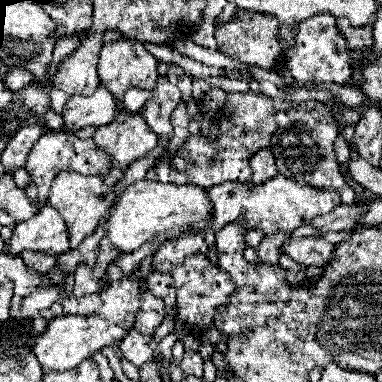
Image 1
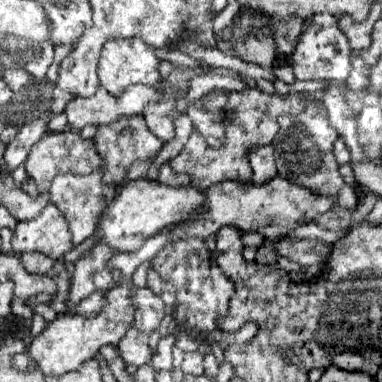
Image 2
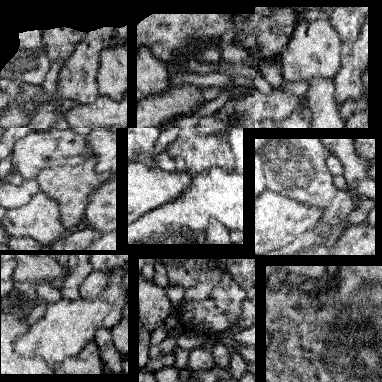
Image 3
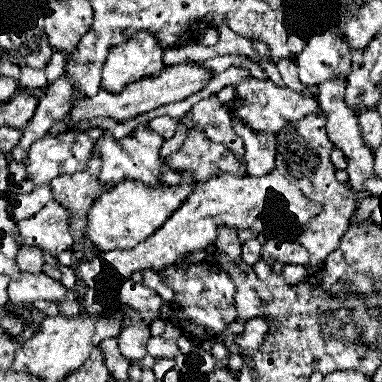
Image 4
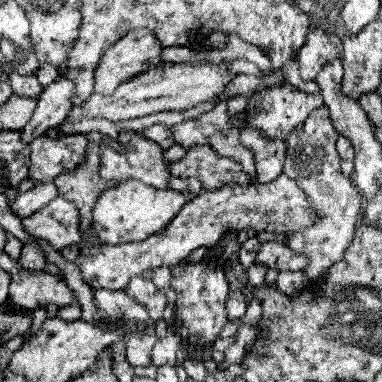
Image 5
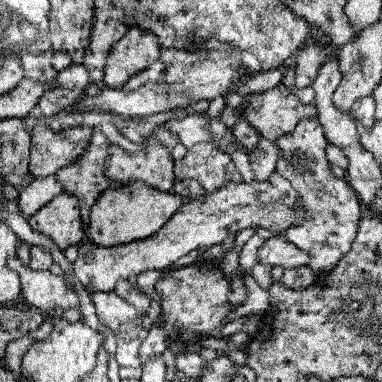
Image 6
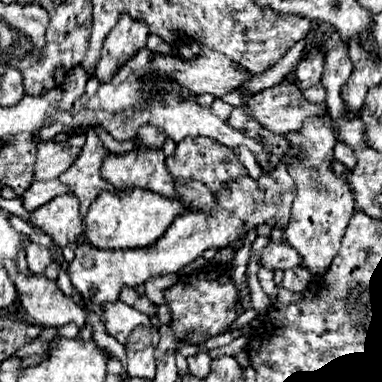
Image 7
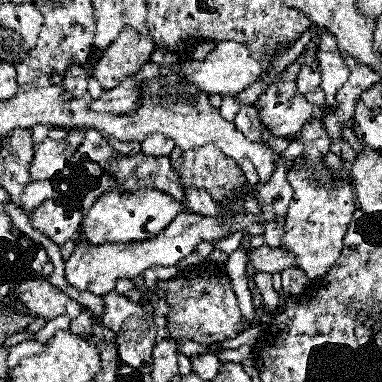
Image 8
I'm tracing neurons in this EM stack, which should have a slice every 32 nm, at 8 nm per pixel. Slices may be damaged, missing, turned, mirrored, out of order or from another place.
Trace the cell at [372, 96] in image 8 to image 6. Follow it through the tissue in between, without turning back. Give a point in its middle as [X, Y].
[364, 108]

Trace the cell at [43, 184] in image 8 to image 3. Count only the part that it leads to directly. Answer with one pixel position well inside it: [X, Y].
[10, 196]

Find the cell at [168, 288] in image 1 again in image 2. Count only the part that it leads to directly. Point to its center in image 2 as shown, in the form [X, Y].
[154, 283]

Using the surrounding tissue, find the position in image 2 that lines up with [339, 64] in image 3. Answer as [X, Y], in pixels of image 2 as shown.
[349, 66]

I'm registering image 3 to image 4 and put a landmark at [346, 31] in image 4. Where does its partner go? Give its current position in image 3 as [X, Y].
[335, 17]

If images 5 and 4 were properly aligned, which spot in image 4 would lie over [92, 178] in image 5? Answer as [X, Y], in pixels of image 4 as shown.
[90, 179]

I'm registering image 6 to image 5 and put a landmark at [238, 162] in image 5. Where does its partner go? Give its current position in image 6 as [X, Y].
[231, 159]

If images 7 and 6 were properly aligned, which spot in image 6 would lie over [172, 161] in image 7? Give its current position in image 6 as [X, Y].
[181, 165]

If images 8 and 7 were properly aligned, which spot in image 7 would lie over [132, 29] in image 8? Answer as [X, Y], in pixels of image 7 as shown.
[128, 14]

